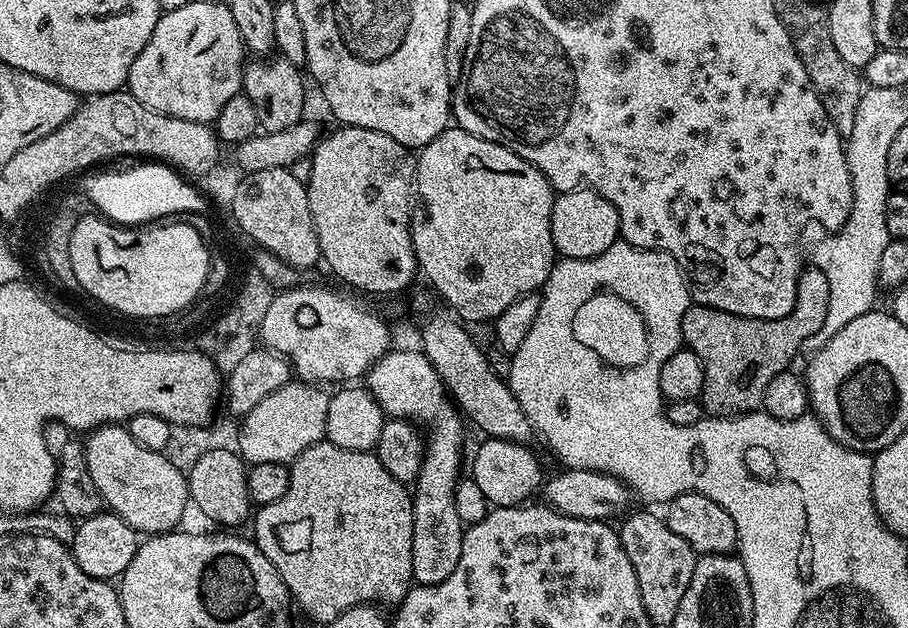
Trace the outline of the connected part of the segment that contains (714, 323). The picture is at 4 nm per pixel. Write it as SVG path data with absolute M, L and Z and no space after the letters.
M817 267L805 271L798 281L798 295L796 304L790 314L781 320L763 320L750 318L739 312L723 312L716 307L708 308L704 304L693 303L682 316L682 340L692 349L694 355L700 359L704 367L704 391L702 393L703 411L709 417L742 416L746 412L757 411L764 403L766 386L770 386L770 378L774 374L785 371L788 364L796 356L796 351L807 342L811 336L815 337L826 318L826 310L830 302L830 286L826 282L826 274Z

